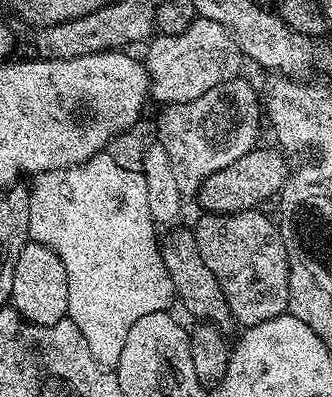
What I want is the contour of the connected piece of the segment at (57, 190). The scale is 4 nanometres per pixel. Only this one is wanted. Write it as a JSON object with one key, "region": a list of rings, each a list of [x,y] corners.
{"region":[[[106,151],[88,158],[79,165],[69,165],[66,169],[53,169],[47,173],[37,174],[33,181],[34,185],[29,186],[32,199],[30,235],[37,244],[47,245],[52,251],[56,251],[56,255],[60,255],[60,259],[64,263],[64,271],[68,275],[69,324],[75,325],[84,335],[85,341],[88,342],[88,351],[92,351],[92,359],[96,359],[99,367],[111,371],[117,370],[120,363],[120,351],[124,351],[124,339],[128,339],[128,331],[132,331],[132,323],[136,323],[136,319],[144,319],[144,315],[167,312],[171,308],[170,301],[175,300],[172,279],[164,267],[160,240],[158,241],[157,235],[154,234],[156,226],[152,219],[152,211],[148,211],[148,183],[144,183],[142,172],[128,171],[127,168],[120,167]]]}

